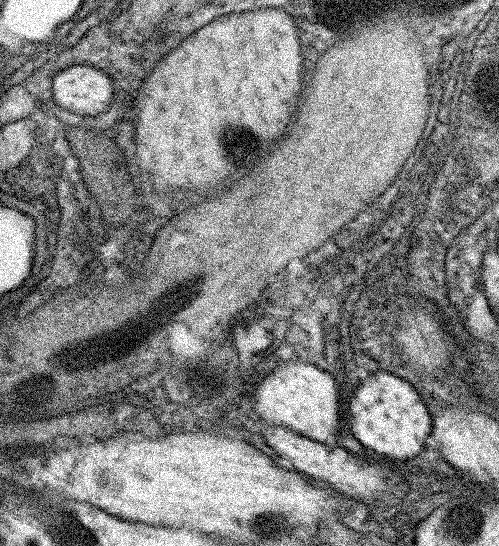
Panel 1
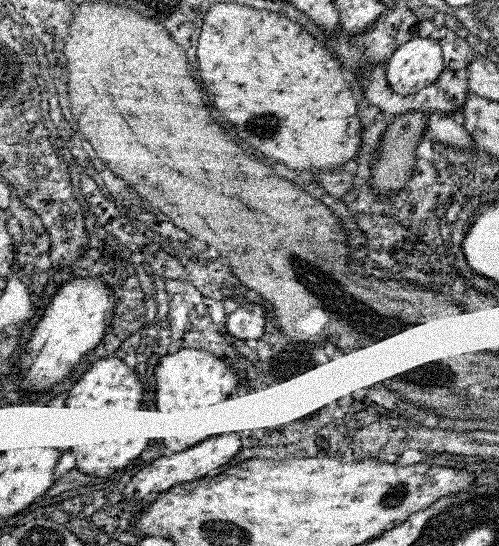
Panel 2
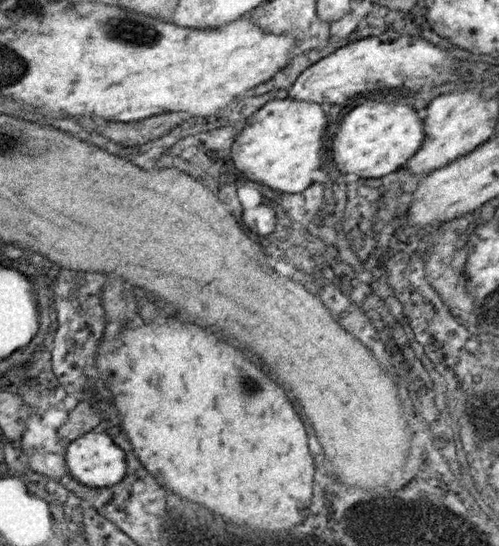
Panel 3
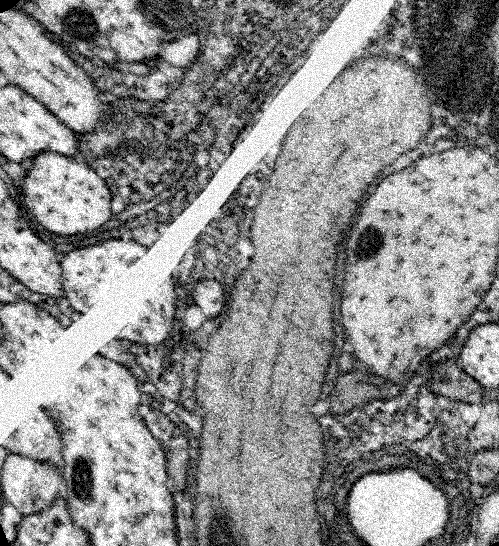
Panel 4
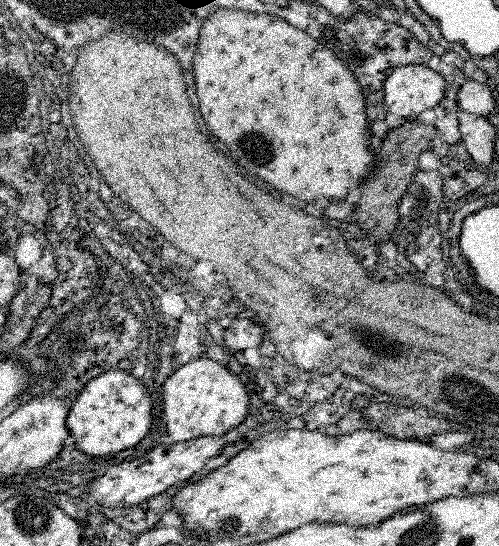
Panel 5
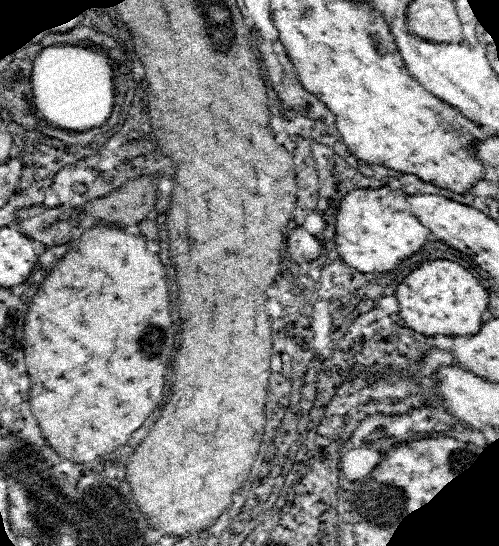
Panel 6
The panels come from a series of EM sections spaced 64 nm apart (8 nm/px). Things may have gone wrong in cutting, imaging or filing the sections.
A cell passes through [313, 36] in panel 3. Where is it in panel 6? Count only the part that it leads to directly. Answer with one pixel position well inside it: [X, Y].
[496, 153]

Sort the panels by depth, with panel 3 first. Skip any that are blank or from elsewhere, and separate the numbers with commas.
3, 4, 6, 5, 1, 2

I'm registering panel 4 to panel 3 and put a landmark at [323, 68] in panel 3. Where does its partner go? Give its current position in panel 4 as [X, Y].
[24, 274]

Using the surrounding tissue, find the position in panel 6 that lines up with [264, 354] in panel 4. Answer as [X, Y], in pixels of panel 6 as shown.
[237, 209]

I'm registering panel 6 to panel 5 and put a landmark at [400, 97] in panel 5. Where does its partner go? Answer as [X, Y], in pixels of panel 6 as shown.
[18, 258]

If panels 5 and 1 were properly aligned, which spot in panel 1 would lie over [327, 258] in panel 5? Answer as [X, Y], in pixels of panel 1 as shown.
[171, 258]

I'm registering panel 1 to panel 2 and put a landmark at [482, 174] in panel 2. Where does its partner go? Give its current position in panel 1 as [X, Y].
[14, 187]

